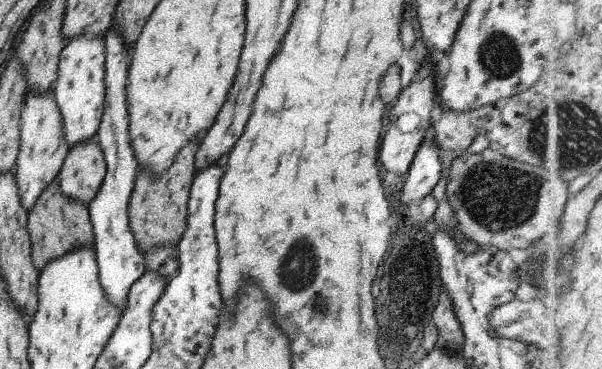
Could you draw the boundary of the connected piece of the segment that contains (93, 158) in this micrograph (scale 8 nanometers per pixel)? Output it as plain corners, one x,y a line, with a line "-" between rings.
89,137
87,140
76,142
71,145
63,157
62,168
58,172
59,190
70,199
82,202
87,205
96,195
97,189
106,173
106,164
103,158
102,150
98,142

